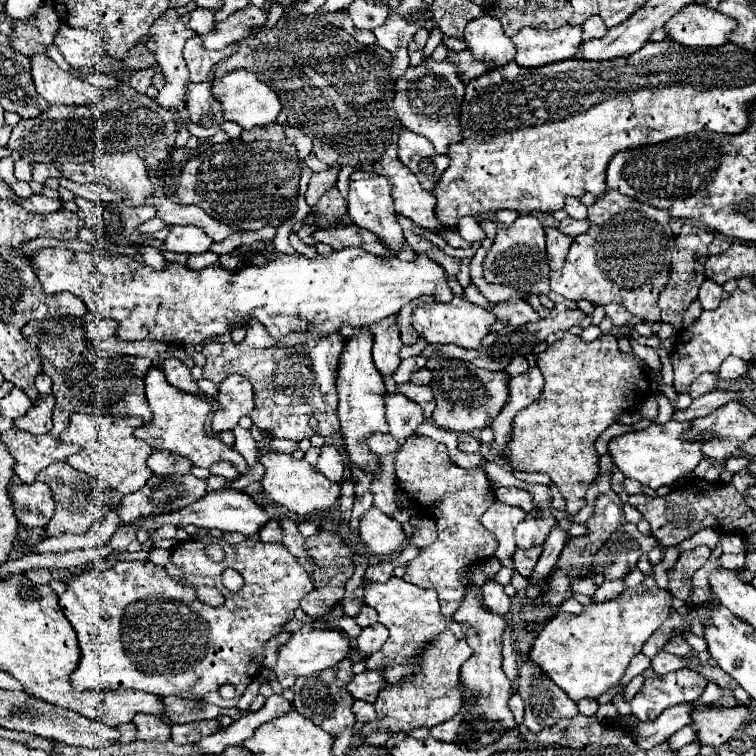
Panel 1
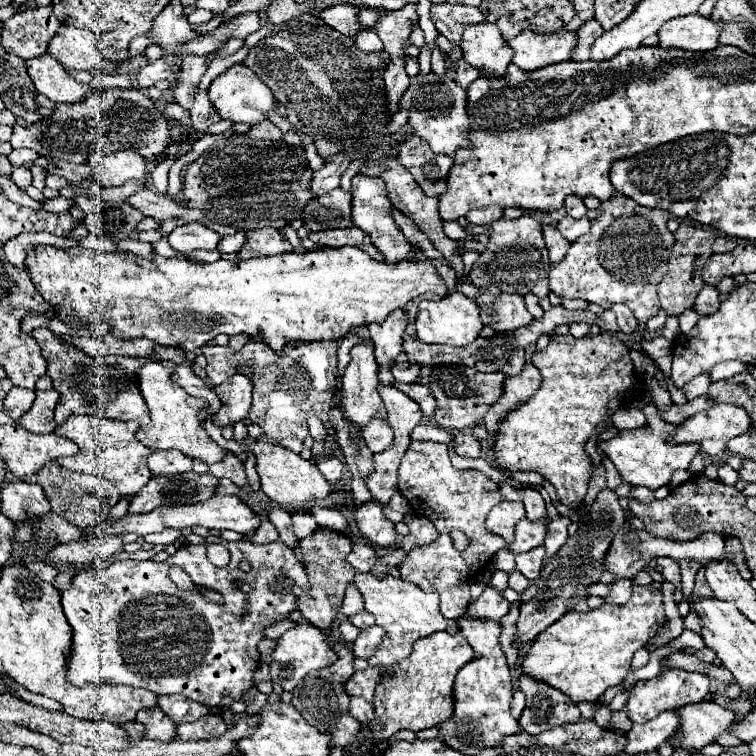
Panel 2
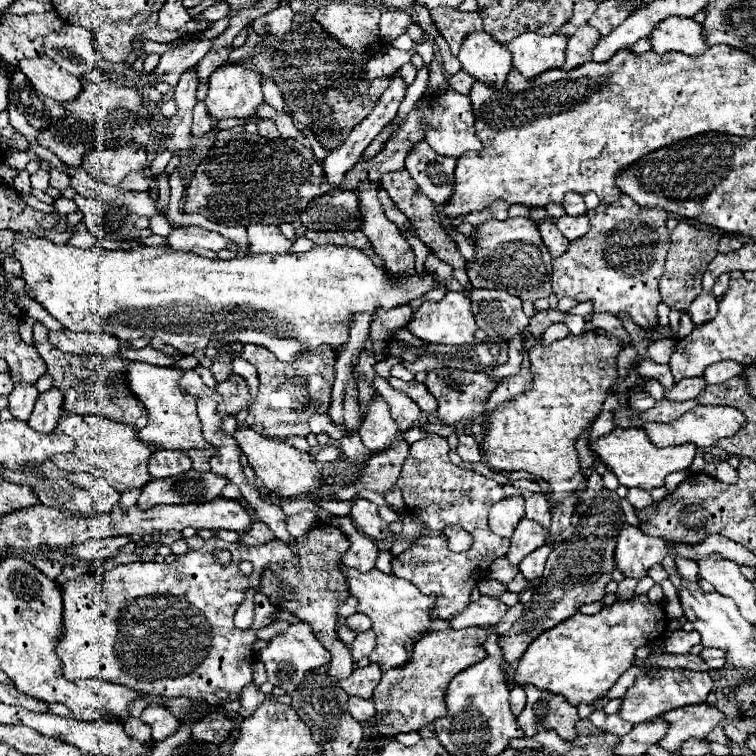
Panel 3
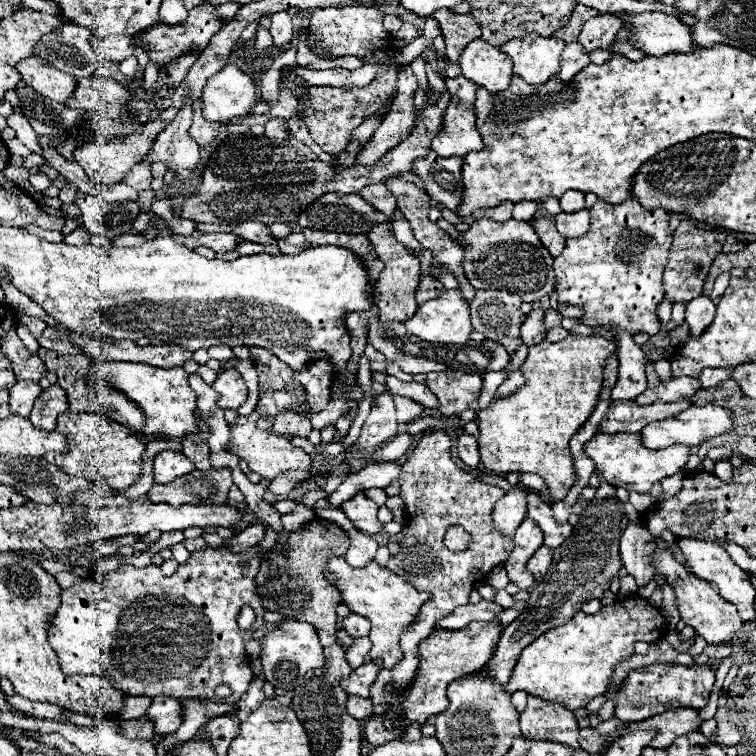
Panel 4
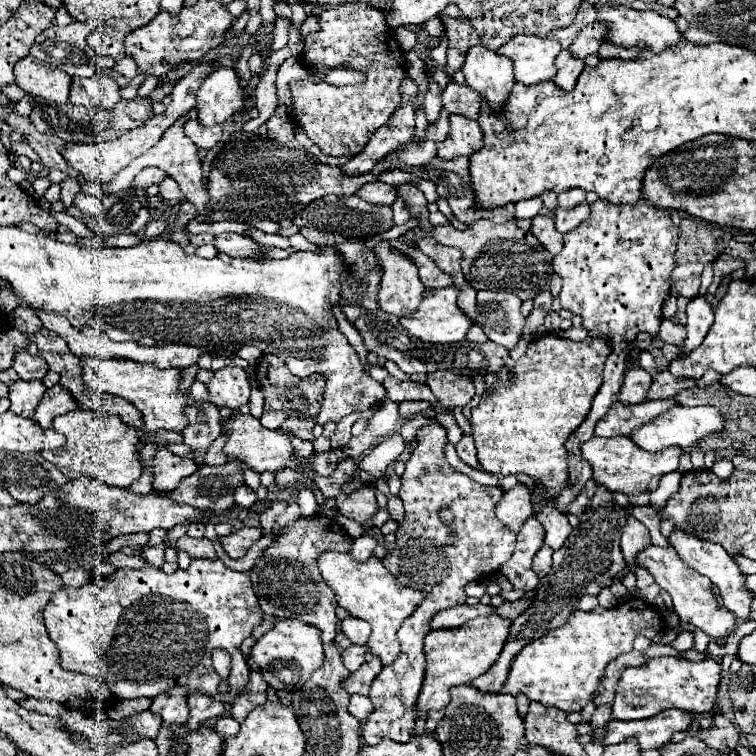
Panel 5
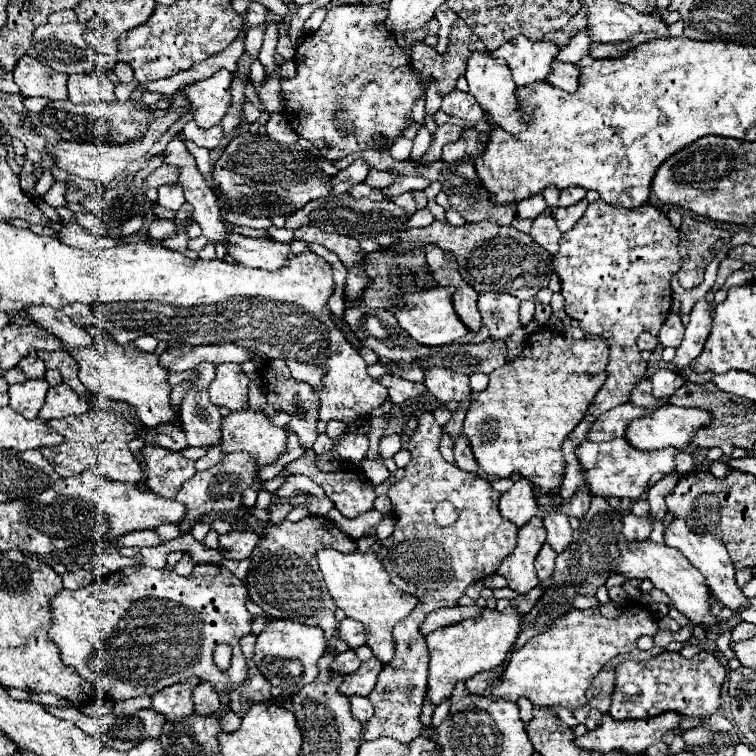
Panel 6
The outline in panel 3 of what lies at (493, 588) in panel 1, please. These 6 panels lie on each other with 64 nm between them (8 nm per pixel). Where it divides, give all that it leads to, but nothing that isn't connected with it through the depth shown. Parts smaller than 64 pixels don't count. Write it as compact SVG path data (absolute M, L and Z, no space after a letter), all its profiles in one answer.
M480 596L480 600L470 602L464 612L458 612L456 616L452 616L450 626L454 630L462 630L466 626L476 626L476 624L478 626L494 626L502 620L506 610L508 610L508 606L502 604L498 598Z

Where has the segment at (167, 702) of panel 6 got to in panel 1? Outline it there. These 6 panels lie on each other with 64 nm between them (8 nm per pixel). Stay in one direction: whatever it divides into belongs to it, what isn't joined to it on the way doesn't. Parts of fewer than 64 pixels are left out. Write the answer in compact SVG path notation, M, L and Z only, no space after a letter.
M138 714L138 716L134 716L132 722L138 728L138 732L136 732L138 740L146 740L146 742L168 742L170 740L170 724L166 724L158 716Z

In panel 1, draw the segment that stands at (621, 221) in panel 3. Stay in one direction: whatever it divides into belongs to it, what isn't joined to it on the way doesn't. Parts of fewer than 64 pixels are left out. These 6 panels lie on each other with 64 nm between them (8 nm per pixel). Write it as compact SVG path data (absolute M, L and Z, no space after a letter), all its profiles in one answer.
M608 190L604 198L598 198L594 206L588 208L590 230L574 238L564 266L550 272L550 288L568 300L590 300L592 304L622 304L642 322L658 322L658 294L662 292L670 276L670 252L674 248L674 234L670 230L670 214L666 210L640 204L634 198L622 196L620 192Z

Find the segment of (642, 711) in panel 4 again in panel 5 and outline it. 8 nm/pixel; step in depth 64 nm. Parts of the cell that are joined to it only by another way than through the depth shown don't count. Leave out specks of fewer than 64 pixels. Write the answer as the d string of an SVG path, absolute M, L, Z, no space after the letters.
M662 656L648 660L642 666L626 668L616 686L616 698L612 702L612 718L644 720L668 708L680 708L690 714L710 712L716 704L720 672L722 664L714 658L704 658L702 662L688 662L678 656Z

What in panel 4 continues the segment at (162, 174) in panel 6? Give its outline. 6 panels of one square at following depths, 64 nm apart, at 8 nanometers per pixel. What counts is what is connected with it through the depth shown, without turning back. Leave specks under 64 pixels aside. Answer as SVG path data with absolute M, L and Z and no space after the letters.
M148 162L136 164L136 168L130 170L124 180L126 180L128 186L132 186L136 190L148 190L150 182L152 182L152 168L150 168L150 164Z

